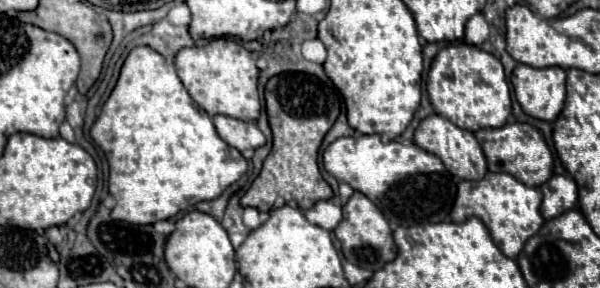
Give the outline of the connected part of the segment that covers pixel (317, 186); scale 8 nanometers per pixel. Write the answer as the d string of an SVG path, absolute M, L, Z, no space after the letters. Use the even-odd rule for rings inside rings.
M298 71L274 75L266 85L264 97L274 133L274 147L266 157L260 175L240 199L240 205L270 211L274 201L282 197L286 203L294 201L300 209L310 209L316 201L332 199L332 189L318 169L318 149L340 115L338 89L324 71L314 71L314 75Z

